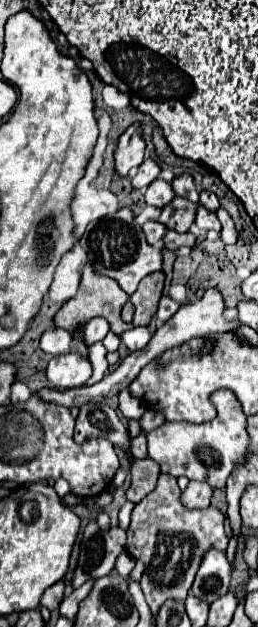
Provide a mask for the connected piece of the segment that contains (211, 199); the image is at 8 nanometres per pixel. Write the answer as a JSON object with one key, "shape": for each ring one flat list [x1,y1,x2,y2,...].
{"shape":[[207,189,201,191,201,199,199,199,199,203,201,203,203,207,207,207,209,211,215,211,215,209,219,207,219,199,217,199,217,195,215,195,213,191,207,191]]}

